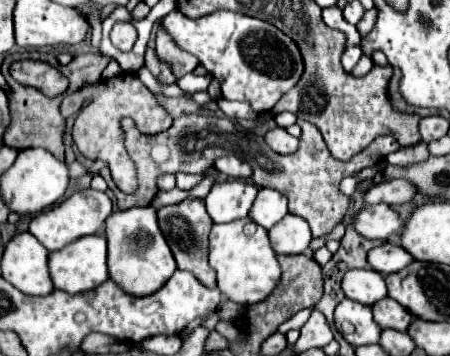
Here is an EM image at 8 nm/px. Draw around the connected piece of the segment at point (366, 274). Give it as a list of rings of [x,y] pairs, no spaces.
[[[371,268],[349,270],[343,276],[341,288],[347,298],[367,304],[367,306],[373,306],[375,302],[379,302],[379,298],[387,296],[387,284],[385,284],[383,274]]]

